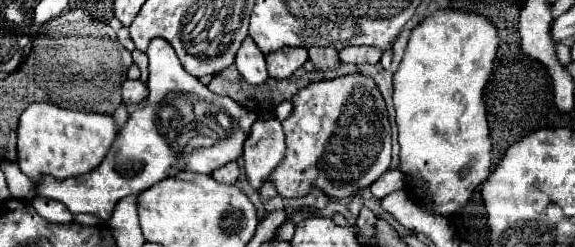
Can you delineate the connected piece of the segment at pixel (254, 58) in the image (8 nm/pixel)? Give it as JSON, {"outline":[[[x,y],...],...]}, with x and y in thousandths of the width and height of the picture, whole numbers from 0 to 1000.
{"outline":[[[435,146],[421,170],[407,259],[431,340],[459,340],[470,316],[466,283],[463,283],[459,219],[452,211],[452,194],[445,194],[445,178]]]}

